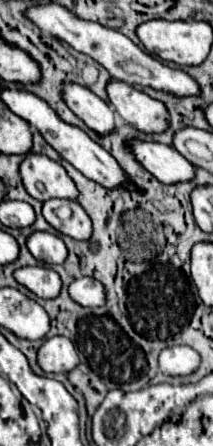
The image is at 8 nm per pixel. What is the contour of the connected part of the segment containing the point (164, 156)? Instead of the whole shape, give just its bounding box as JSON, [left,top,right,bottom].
[126,139,194,185]

